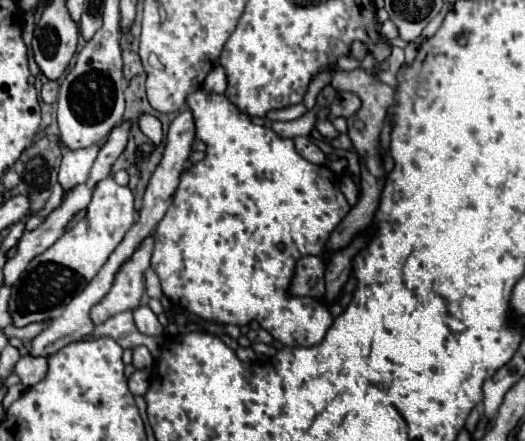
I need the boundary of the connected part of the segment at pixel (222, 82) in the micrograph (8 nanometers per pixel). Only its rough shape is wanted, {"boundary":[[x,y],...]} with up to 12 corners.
{"boundary":[[220,64],[206,76],[202,88],[224,94],[228,88],[226,72]]}

